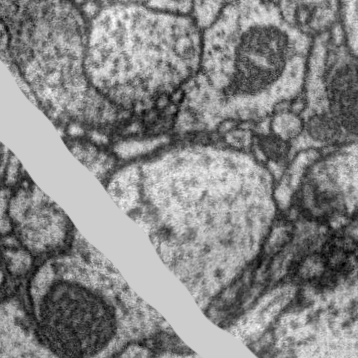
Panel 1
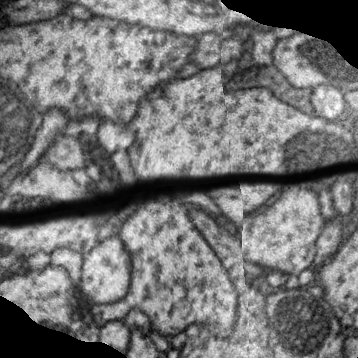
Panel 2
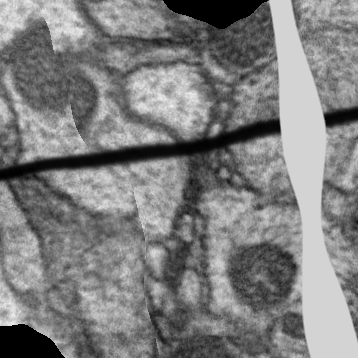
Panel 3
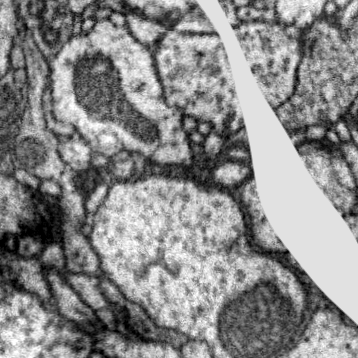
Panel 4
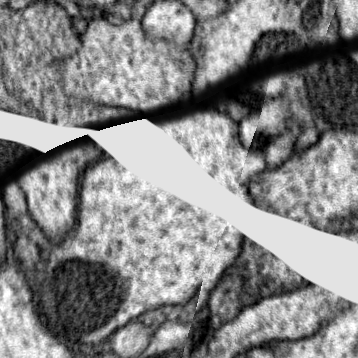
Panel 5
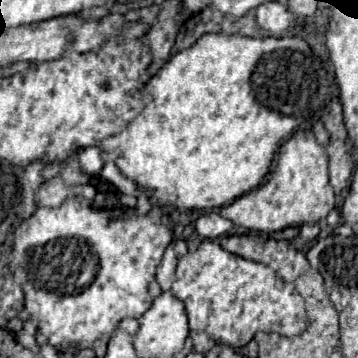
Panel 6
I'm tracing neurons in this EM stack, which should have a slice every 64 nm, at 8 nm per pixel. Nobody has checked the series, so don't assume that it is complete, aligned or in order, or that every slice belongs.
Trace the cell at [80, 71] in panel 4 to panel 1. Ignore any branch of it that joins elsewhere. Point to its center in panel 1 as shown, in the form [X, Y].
[252, 58]

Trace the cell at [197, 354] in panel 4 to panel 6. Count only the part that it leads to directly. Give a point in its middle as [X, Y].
[275, 16]

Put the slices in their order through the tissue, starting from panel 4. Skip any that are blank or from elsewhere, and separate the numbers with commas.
4, 1, 3, 5, 2, 6

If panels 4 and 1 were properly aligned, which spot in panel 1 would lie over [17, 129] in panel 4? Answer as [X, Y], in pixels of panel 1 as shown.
[332, 103]

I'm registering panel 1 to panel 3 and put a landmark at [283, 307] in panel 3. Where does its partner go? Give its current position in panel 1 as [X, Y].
[289, 26]

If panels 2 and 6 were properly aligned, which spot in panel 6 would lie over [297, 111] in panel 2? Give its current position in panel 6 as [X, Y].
[247, 41]

